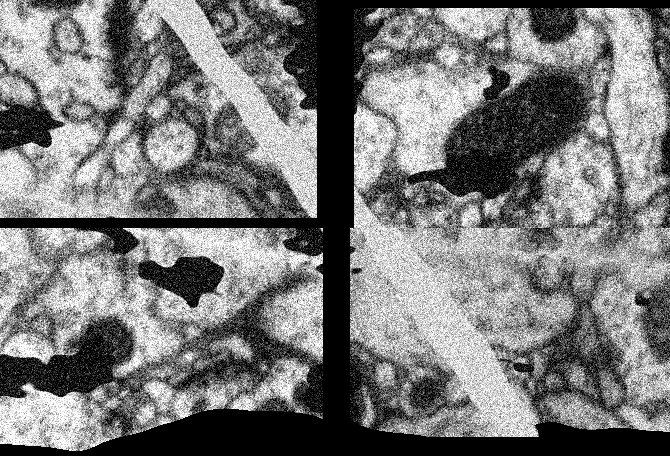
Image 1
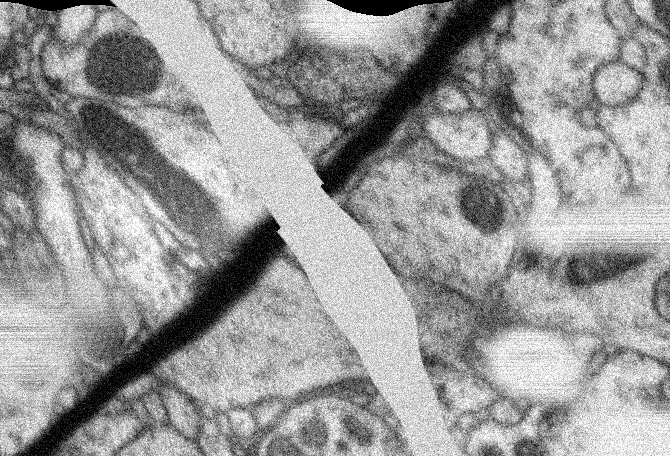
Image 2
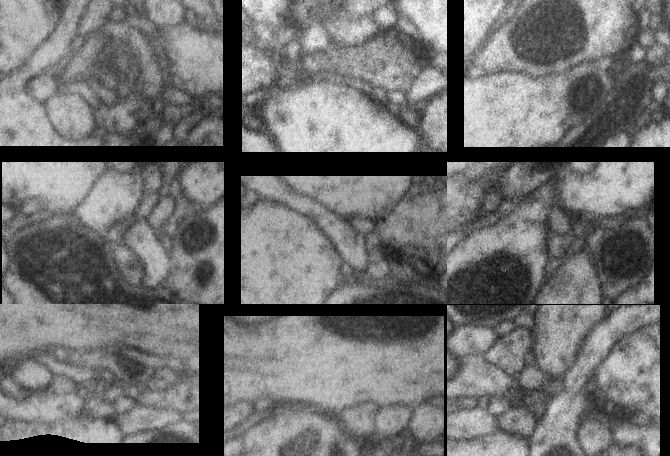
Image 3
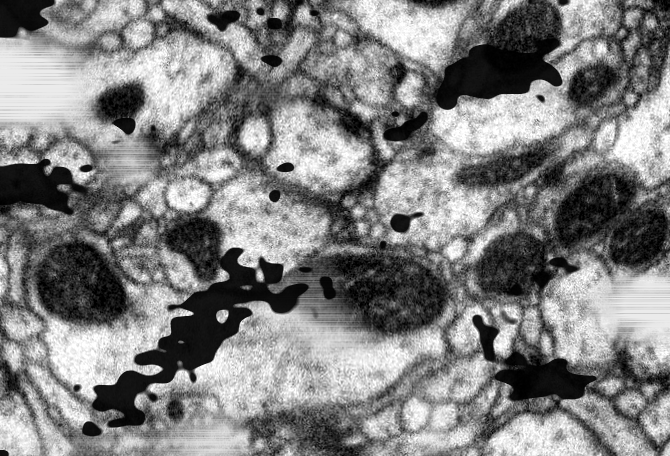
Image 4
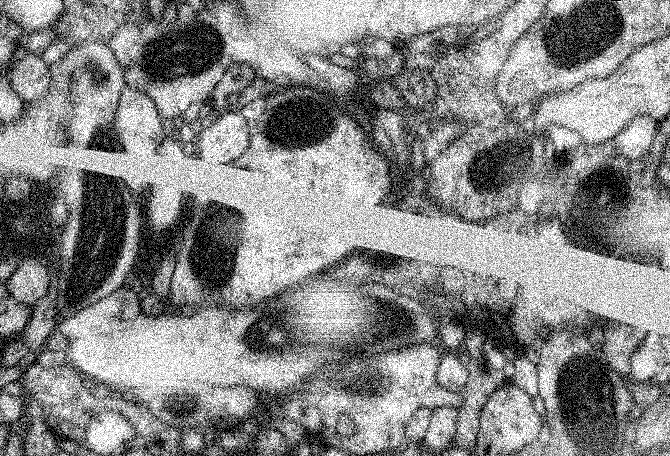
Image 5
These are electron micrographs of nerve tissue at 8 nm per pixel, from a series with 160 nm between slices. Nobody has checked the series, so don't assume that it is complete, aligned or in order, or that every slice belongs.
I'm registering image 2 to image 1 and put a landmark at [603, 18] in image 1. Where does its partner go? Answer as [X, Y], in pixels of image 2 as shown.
[70, 67]

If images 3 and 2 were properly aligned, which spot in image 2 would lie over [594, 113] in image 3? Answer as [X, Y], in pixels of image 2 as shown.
[78, 131]

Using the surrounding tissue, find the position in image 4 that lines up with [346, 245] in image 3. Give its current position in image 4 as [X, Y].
[331, 221]

